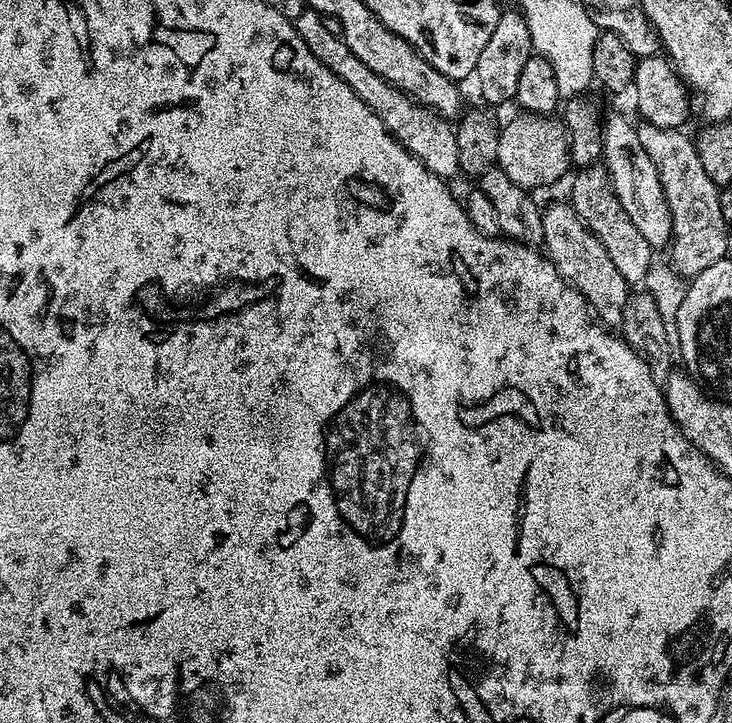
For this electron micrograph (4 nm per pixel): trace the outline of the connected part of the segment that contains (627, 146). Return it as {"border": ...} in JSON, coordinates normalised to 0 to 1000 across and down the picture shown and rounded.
{"border":[[[836,160],[824,167],[825,213],[822,225],[831,234],[831,245],[836,248],[839,268],[844,268],[844,279],[850,279],[850,290],[861,296],[861,307],[872,313],[877,329],[893,346],[911,344],[918,335],[918,297],[904,263],[904,252],[899,246],[899,235],[893,224],[888,224],[888,213],[877,207],[877,196],[872,196],[869,172],[852,160]]]}

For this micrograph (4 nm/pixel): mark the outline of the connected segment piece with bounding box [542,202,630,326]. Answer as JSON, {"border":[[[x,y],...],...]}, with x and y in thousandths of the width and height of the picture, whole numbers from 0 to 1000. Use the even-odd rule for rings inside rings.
{"border":[[[776,279],[754,282],[750,288],[742,289],[740,318],[743,320],[742,347],[754,361],[766,385],[796,407],[805,427],[827,450],[846,451],[850,445],[850,429],[855,429],[861,394],[855,390],[855,385],[850,385],[850,379],[844,379],[839,362],[833,362],[833,351],[828,351],[828,340],[817,335],[817,329],[794,307],[792,299]]]}

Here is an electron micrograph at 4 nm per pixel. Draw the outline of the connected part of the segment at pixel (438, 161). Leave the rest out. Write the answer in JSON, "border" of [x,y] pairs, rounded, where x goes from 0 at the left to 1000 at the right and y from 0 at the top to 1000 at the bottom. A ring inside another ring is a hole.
{"border":[[[417,14],[406,22],[402,32],[413,58],[418,58],[423,75],[429,75],[429,80],[434,80],[434,86],[440,86],[440,91],[445,91],[462,108],[467,108],[467,113],[473,113],[473,119],[478,119],[478,124],[484,124],[484,130],[489,130],[489,136],[495,136],[495,141],[500,141],[500,147],[505,147],[505,152],[511,152],[511,158],[516,158],[522,174],[527,174],[530,184],[555,209],[566,213],[566,219],[571,219],[577,224],[577,230],[582,230],[582,235],[587,235],[608,252],[616,250],[616,243],[628,238],[623,178],[611,165],[568,142],[551,124],[530,113],[527,108],[508,101],[505,93],[486,79],[484,69],[478,69],[478,64],[473,64],[469,50],[455,43],[449,29],[437,18]]]}

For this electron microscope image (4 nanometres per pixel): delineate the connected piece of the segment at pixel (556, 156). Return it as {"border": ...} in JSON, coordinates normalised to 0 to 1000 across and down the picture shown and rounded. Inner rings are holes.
{"border":[[[717,155],[709,159],[689,169],[683,178],[679,231],[709,260],[728,263],[751,257],[781,230],[775,178],[769,167],[750,159],[734,160],[732,156]]]}

